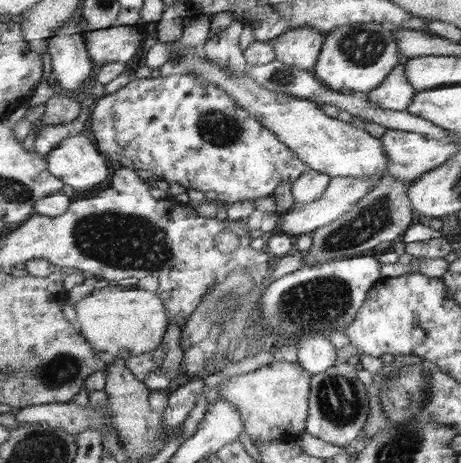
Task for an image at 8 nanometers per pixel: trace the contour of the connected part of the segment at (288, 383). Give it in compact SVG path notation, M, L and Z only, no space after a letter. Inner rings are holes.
M278 355L268 365L242 375L229 377L223 382L217 397L232 402L242 414L244 430L253 442L274 440L293 441L306 432L310 416L312 374L298 362L287 362Z

